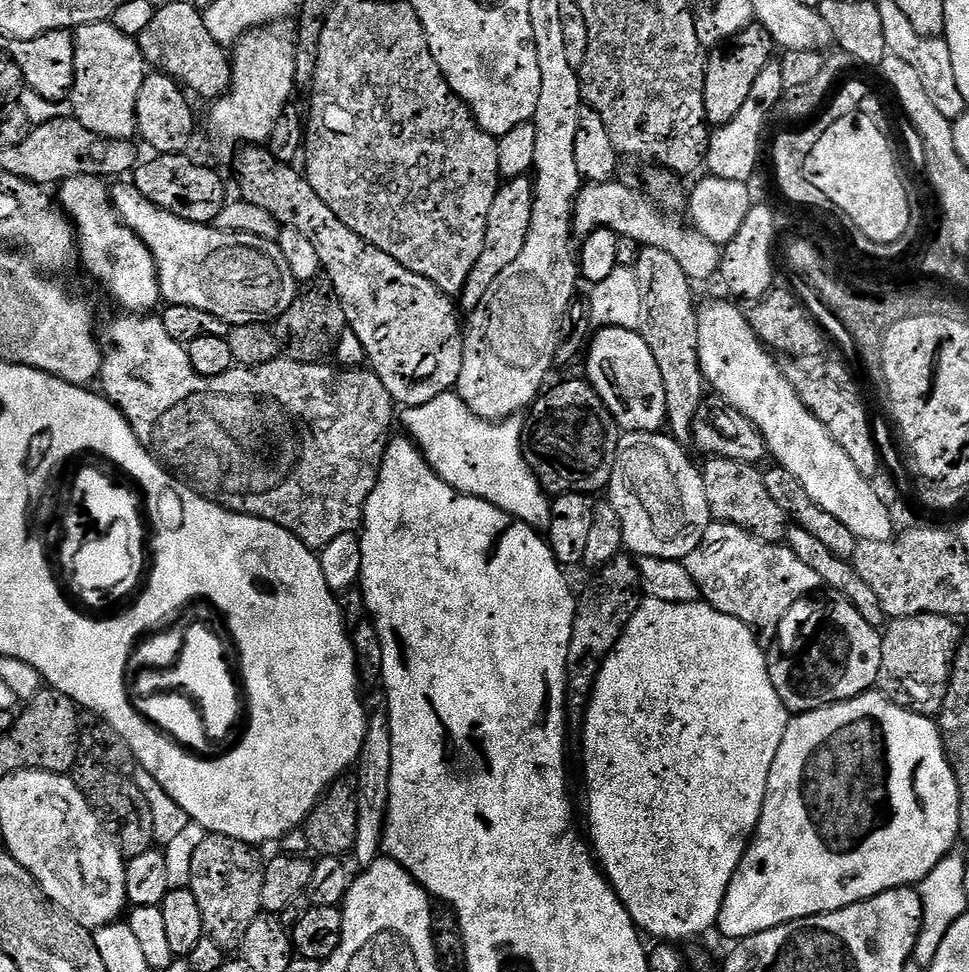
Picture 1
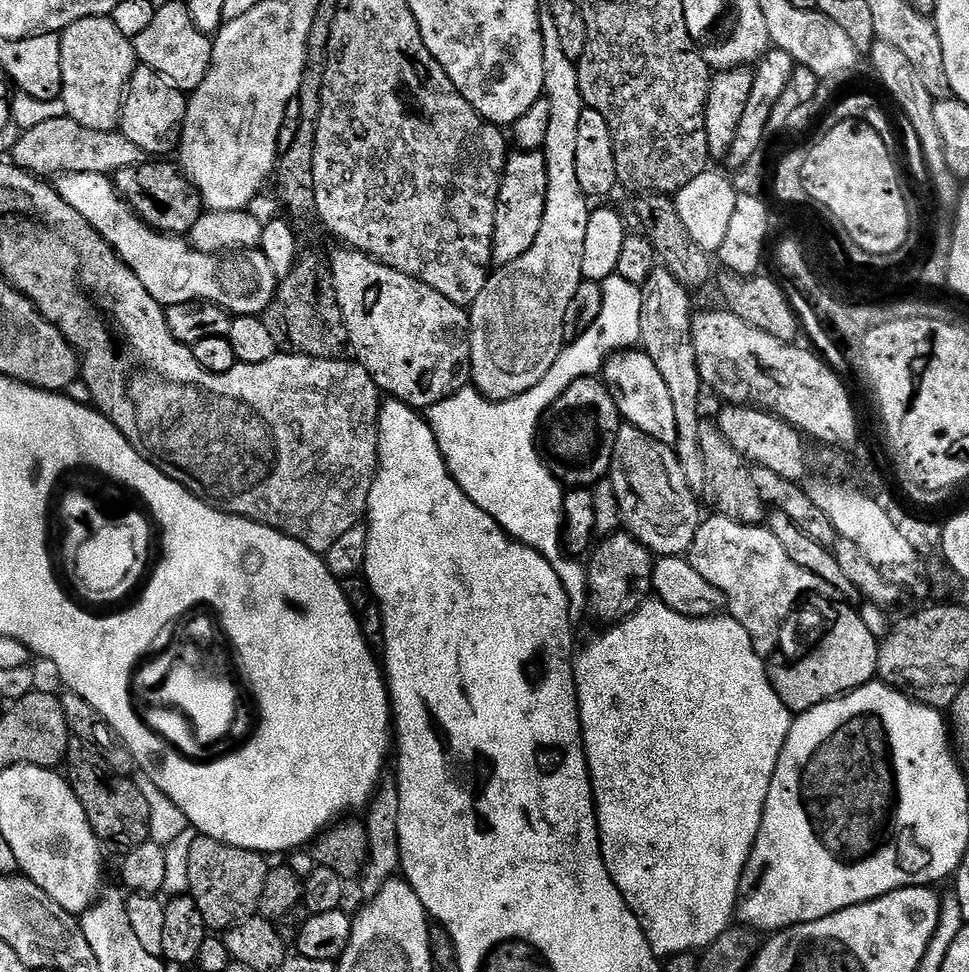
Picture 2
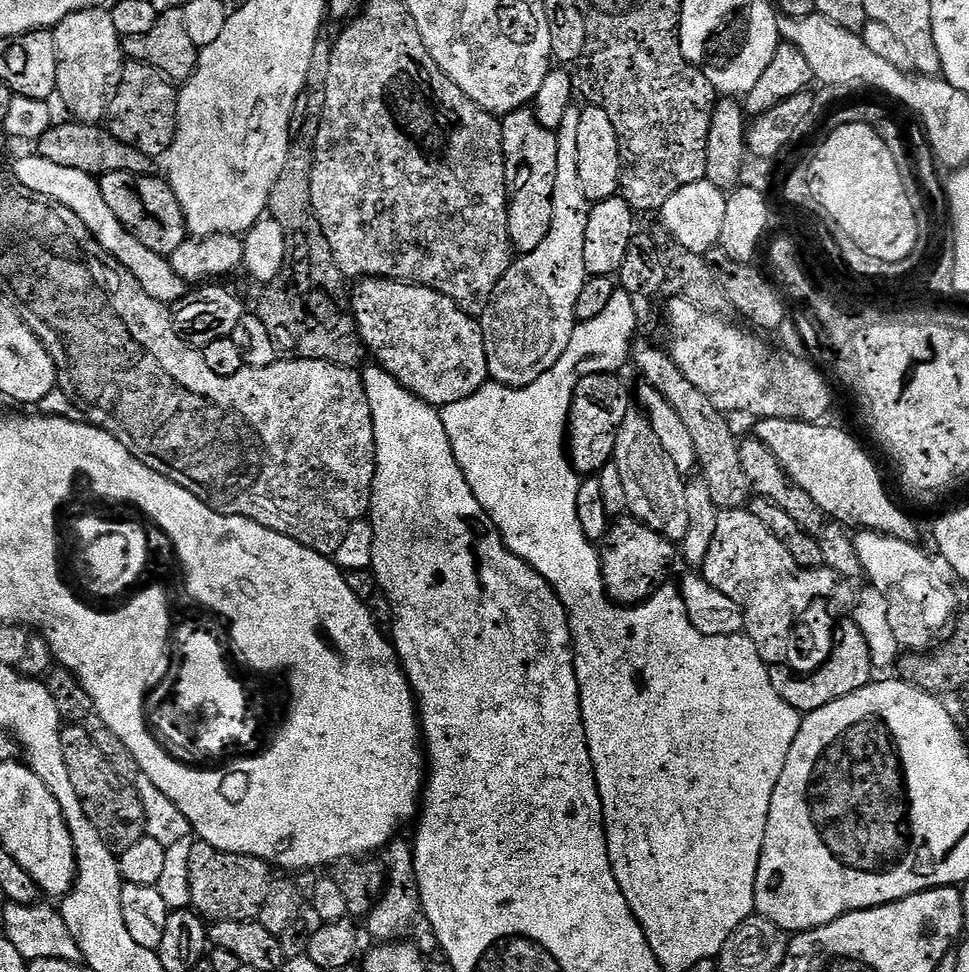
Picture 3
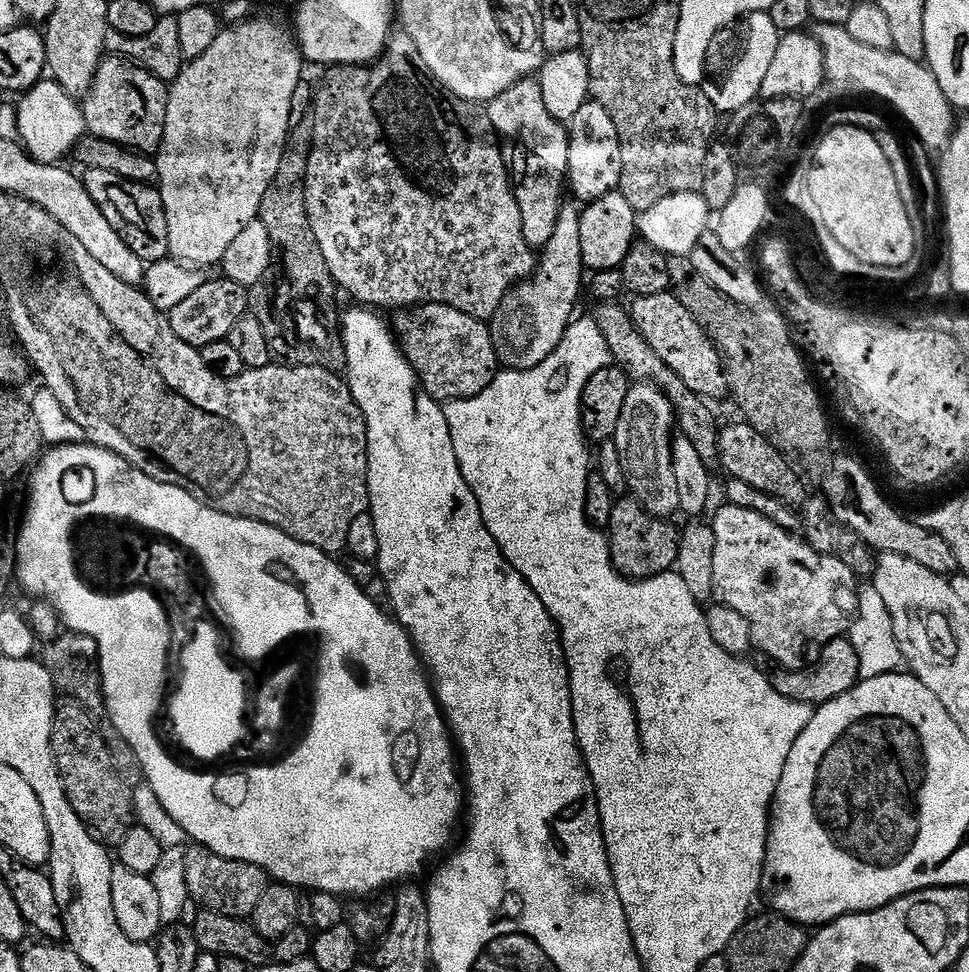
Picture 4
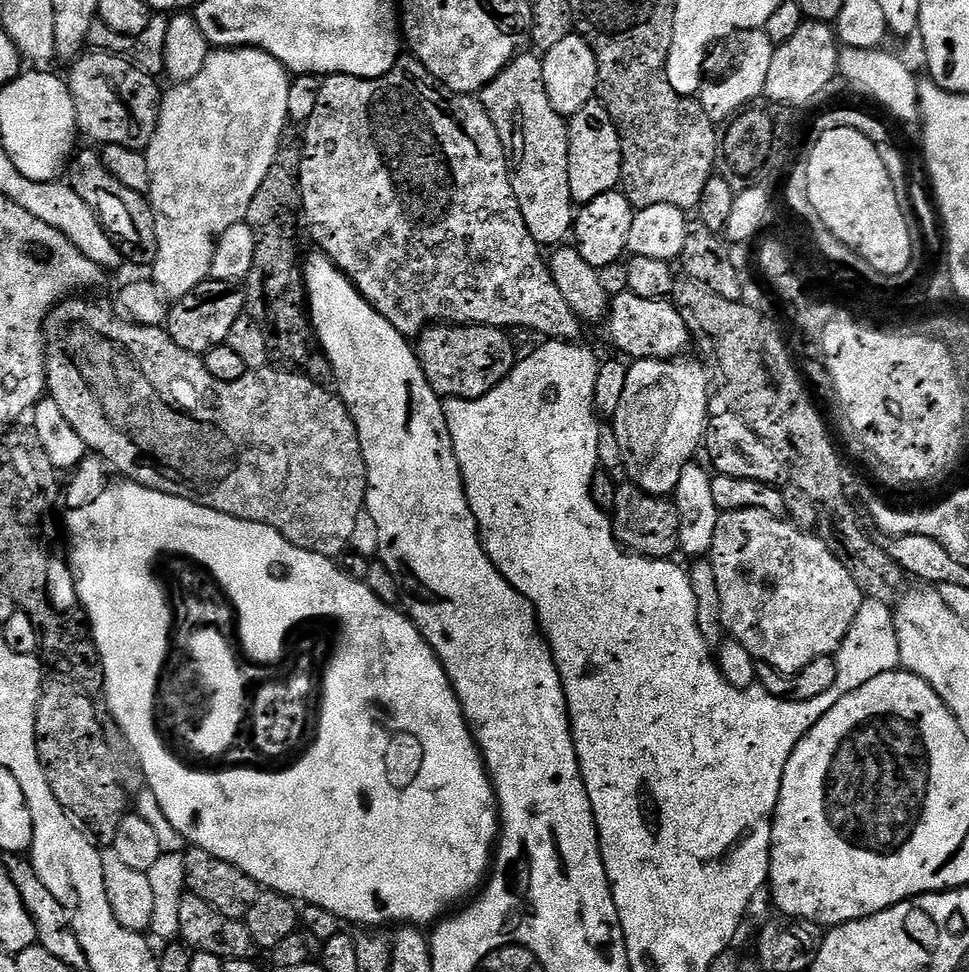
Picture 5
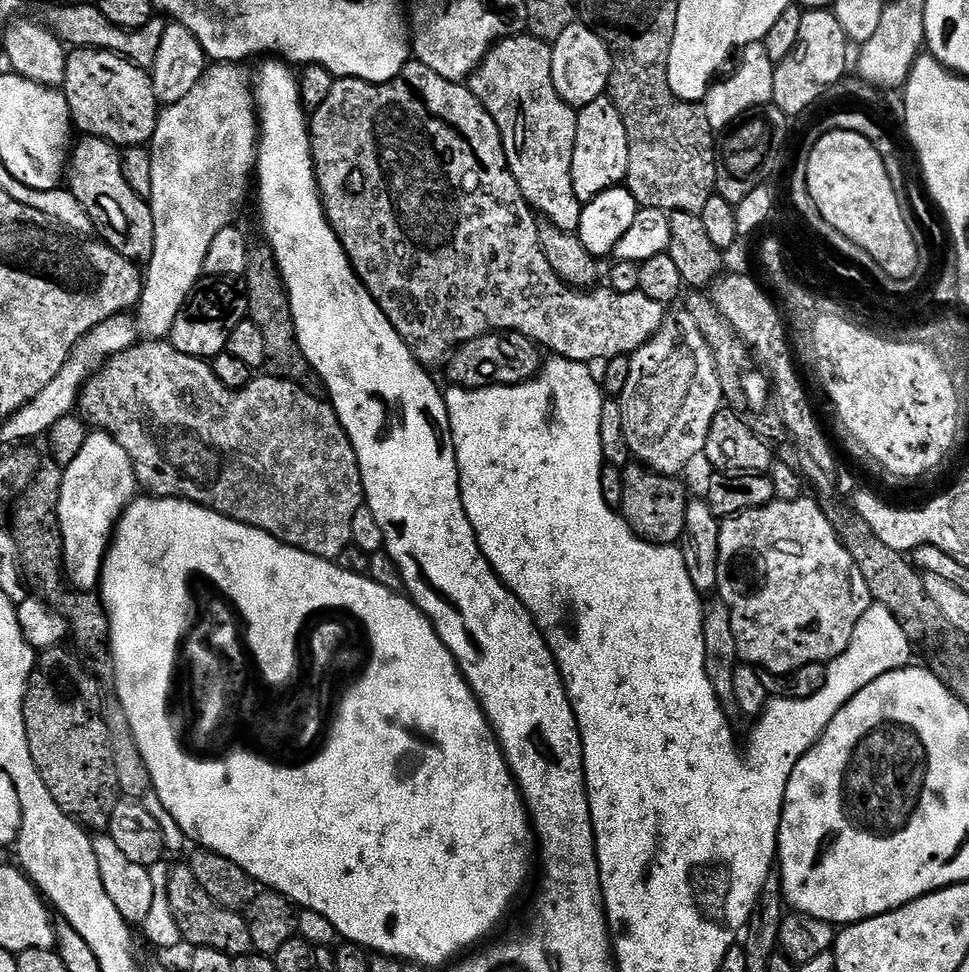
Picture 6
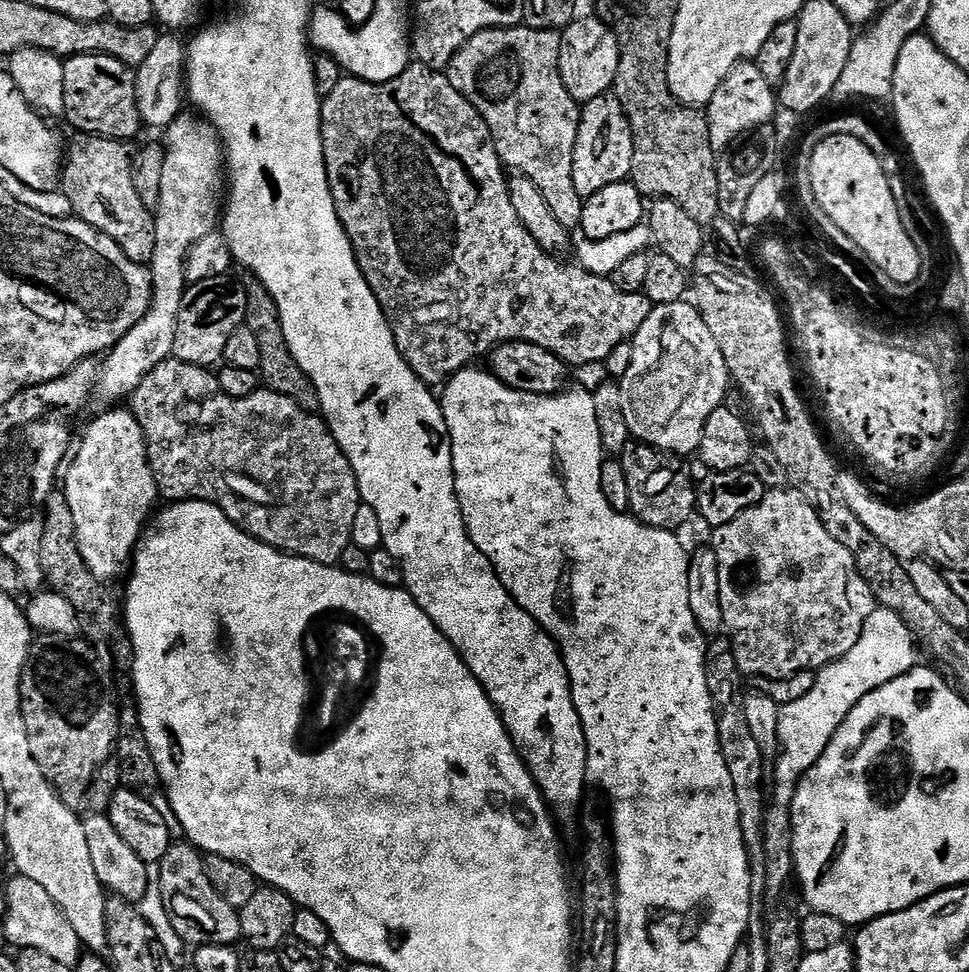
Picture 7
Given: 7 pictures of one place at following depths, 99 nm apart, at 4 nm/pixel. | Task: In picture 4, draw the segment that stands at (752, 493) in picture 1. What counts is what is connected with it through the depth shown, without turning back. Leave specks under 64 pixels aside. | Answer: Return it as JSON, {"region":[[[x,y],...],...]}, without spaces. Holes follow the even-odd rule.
{"region":[[[620,302],[601,303],[594,313],[598,330],[602,330],[606,346],[610,346],[615,367],[623,370],[629,381],[647,382],[661,388],[667,394],[672,410],[676,414],[679,435],[690,438],[690,443],[693,444],[694,450],[698,450],[702,462],[706,462],[709,466],[715,465],[720,459],[720,428],[712,417],[711,410],[708,409],[709,401],[694,390],[690,390],[690,386],[686,386],[686,382],[682,382],[682,378],[678,378],[678,374],[674,374],[674,370],[670,370],[670,366],[666,366],[666,362],[658,358],[658,354],[654,354],[646,338],[638,334],[629,309],[625,305],[623,308],[622,305]]]}

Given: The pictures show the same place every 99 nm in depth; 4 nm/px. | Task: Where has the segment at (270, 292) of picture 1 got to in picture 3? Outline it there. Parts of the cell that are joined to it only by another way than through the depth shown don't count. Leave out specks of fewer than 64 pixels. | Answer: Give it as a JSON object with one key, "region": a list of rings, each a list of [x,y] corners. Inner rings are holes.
{"region":[[[38,154],[18,157],[16,165],[10,169],[10,172],[22,186],[78,214],[78,218],[82,218],[86,230],[90,230],[90,234],[100,244],[100,248],[106,250],[109,256],[113,256],[117,263],[128,271],[133,281],[146,290],[150,298],[167,306],[175,305],[185,299],[186,281],[172,268],[171,259],[154,254],[154,250],[146,250],[146,246],[142,246],[142,242],[138,242],[138,238],[134,238],[134,234],[130,234],[122,226],[122,222],[114,218],[114,210],[110,210],[110,206],[106,206],[106,198],[102,198],[100,181],[97,177],[86,174],[82,170],[70,170],[70,166],[58,166]]]}

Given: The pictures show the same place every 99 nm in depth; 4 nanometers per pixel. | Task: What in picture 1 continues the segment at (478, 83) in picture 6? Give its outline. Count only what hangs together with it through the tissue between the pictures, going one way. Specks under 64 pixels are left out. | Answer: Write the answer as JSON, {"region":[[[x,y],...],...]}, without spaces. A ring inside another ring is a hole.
{"region":[[[514,176],[501,183],[494,198],[494,206],[490,206],[490,218],[486,218],[486,242],[482,246],[482,254],[478,254],[478,262],[474,262],[470,278],[466,278],[464,288],[458,294],[461,309],[476,308],[478,302],[482,302],[486,290],[490,290],[494,278],[498,278],[498,274],[502,274],[502,270],[506,270],[506,266],[510,266],[510,262],[518,258],[522,246],[526,246],[526,234],[530,234],[535,197],[536,189],[528,176]]]}

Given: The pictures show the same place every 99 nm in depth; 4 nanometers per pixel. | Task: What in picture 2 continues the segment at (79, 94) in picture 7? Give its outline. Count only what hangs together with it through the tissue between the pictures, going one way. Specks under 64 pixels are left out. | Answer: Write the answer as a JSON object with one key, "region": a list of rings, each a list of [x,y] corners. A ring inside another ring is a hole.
{"region":[[[137,67],[128,83],[128,93],[124,96],[124,110],[120,115],[118,131],[134,146],[138,146],[145,157],[168,158],[180,147],[184,123],[188,117],[188,96],[178,86],[171,84],[158,70]]]}

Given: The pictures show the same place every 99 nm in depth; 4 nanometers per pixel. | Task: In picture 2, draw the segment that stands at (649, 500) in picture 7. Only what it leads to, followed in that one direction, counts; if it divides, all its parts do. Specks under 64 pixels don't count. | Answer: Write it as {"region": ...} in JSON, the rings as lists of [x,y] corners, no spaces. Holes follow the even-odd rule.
{"region":[[[621,530],[612,536],[603,537],[595,545],[591,556],[592,561],[587,561],[586,564],[588,573],[587,599],[590,604],[592,600],[593,610],[602,619],[608,620],[607,622],[626,620],[653,595],[652,575],[656,565],[654,553],[631,532]]]}

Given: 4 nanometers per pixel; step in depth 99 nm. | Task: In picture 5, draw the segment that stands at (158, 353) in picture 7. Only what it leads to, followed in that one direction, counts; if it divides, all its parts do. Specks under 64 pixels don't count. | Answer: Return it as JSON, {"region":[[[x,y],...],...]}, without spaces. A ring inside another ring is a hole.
{"region":[[[218,48],[212,51],[209,51],[206,62],[202,62],[202,70],[198,70],[198,74],[194,74],[194,78],[189,80],[181,80],[175,86],[172,86],[172,89],[165,91],[163,93],[161,102],[160,102],[160,125],[156,127],[156,133],[154,138],[149,142],[146,149],[146,155],[148,158],[148,165],[150,166],[150,190],[147,192],[147,199],[150,201],[152,206],[152,211],[156,213],[156,229],[158,230],[158,254],[156,255],[156,260],[150,266],[150,276],[154,281],[157,288],[160,289],[161,293],[169,301],[175,302],[181,300],[186,294],[190,294],[190,290],[194,290],[200,285],[200,283],[206,279],[209,279],[212,274],[212,263],[214,262],[214,250],[216,249],[216,243],[220,240],[222,234],[226,234],[226,230],[230,230],[230,226],[241,223],[247,217],[248,211],[250,210],[250,202],[254,202],[254,194],[258,194],[258,186],[262,186],[262,182],[266,182],[266,174],[270,174],[270,166],[274,166],[276,161],[276,156],[280,153],[282,147],[282,141],[280,139],[284,136],[284,127],[290,124],[290,119],[288,117],[288,108],[287,102],[290,100],[290,88],[292,80],[290,79],[290,73],[287,68],[283,68],[279,62],[276,61],[274,57],[270,54],[266,54],[260,48]]]}

